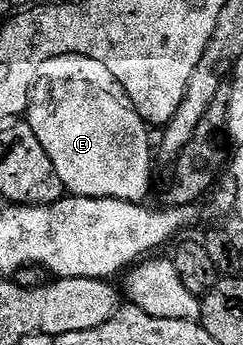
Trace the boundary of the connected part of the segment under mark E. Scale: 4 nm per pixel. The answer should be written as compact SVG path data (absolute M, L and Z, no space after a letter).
M65 52L60 58L46 58L35 69L25 119L49 154L59 185L68 195L138 203L146 199L143 197L151 190L152 131L127 99L127 93L119 88L112 73L106 70L105 64L77 52Z

